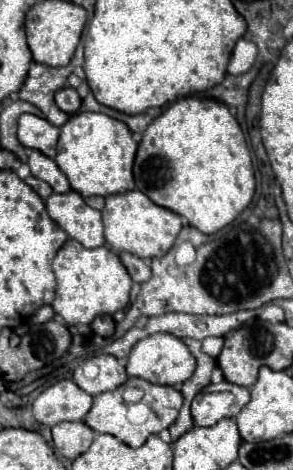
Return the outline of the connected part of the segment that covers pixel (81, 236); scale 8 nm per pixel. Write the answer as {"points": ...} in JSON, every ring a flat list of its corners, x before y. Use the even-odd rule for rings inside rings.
{"points":[[52,193,46,201,48,215,78,243,84,247,102,247,104,245,104,229,100,211,88,207,84,199,76,193]]}

